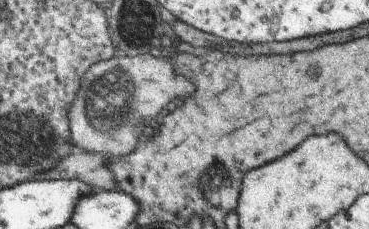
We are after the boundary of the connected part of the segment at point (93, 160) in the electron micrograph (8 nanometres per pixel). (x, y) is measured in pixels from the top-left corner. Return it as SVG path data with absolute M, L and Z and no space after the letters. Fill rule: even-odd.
M76 150L67 158L63 158L36 180L43 179L77 179L91 186L95 191L117 191L117 184L113 182L111 170L105 168L105 158L100 153L87 153Z

